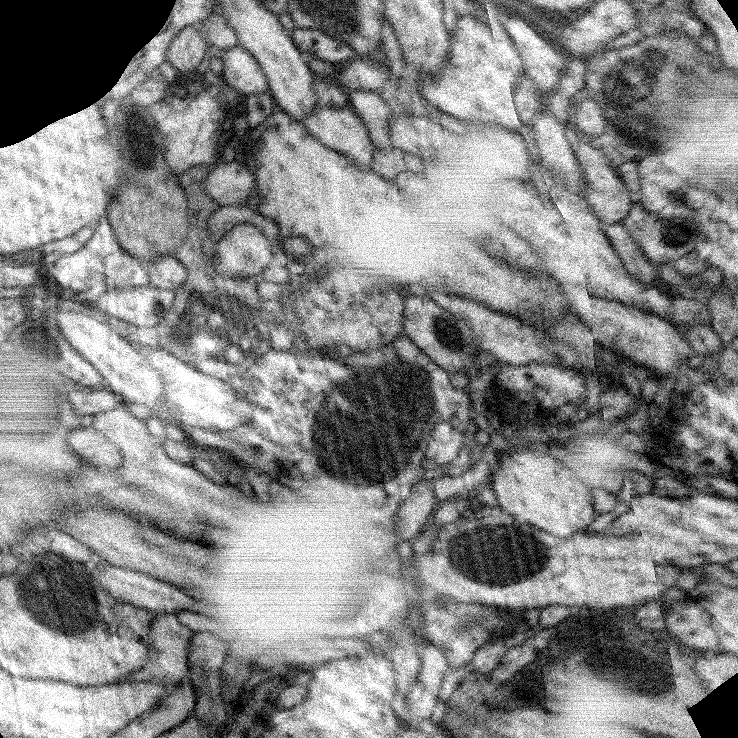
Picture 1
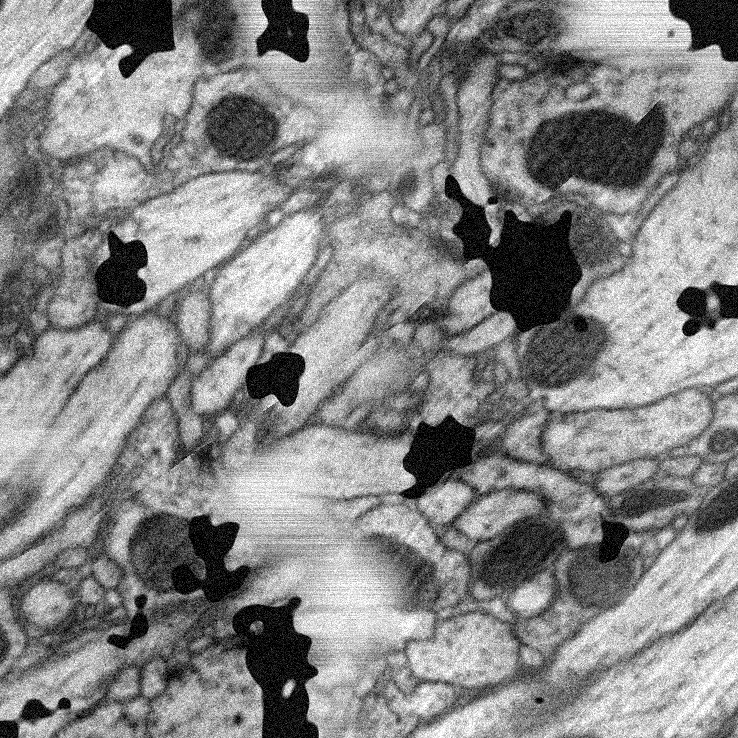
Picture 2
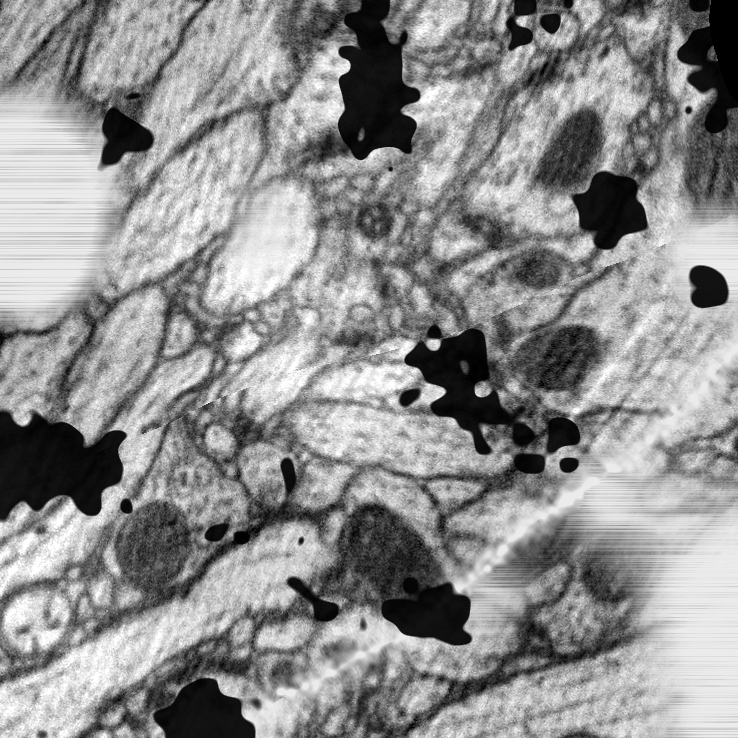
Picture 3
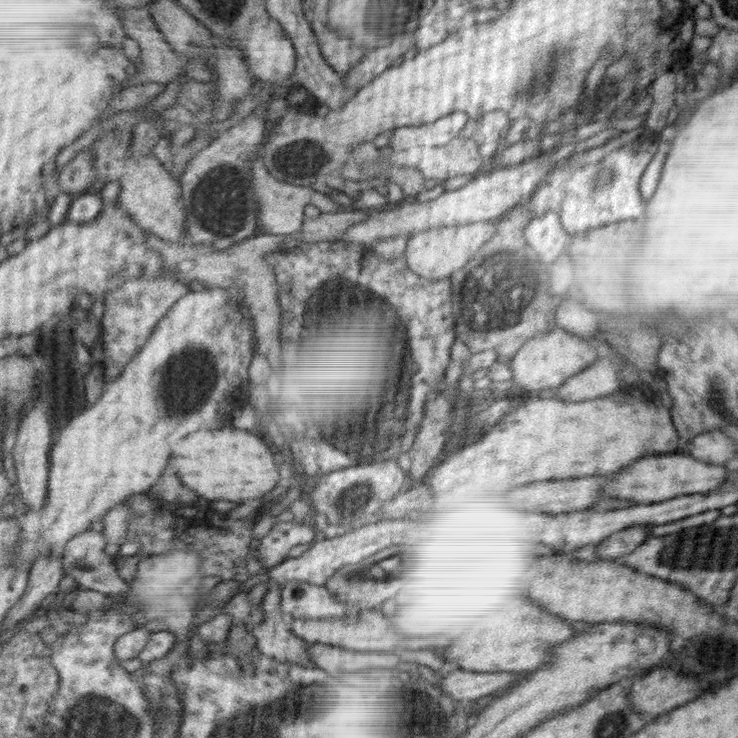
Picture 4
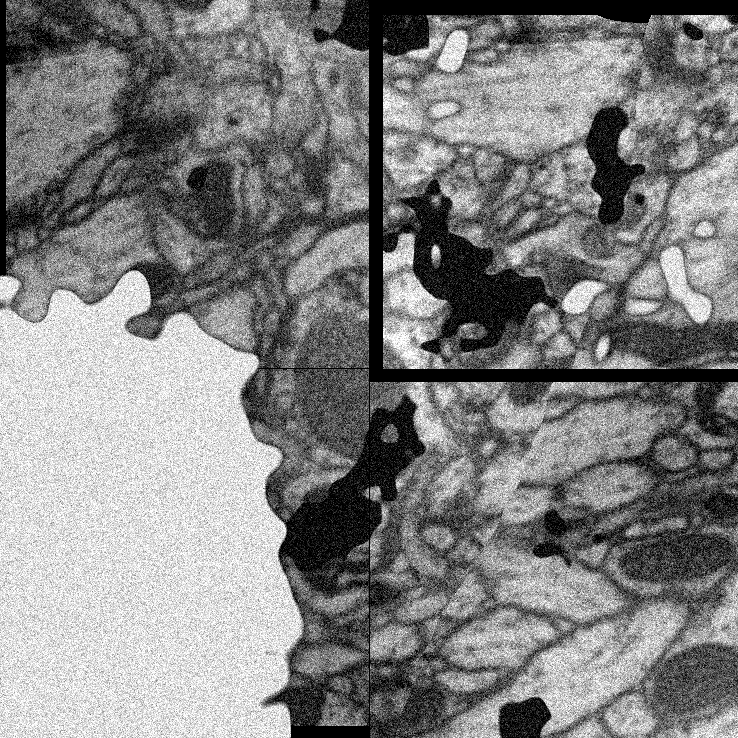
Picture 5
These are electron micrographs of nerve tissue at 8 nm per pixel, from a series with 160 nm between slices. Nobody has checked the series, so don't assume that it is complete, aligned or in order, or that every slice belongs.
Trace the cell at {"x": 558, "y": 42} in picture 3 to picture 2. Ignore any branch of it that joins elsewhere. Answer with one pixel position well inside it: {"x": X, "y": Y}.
{"x": 531, "y": 25}

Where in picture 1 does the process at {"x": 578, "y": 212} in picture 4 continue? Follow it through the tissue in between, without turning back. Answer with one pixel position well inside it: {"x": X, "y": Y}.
{"x": 101, "y": 266}

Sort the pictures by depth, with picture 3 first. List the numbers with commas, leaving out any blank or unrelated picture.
3, 2, 5, 4, 1

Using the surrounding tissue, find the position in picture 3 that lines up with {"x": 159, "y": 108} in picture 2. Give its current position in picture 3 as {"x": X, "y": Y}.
{"x": 149, "y": 60}

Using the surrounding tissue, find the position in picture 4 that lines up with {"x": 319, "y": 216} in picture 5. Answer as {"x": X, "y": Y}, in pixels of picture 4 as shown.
{"x": 328, "y": 212}

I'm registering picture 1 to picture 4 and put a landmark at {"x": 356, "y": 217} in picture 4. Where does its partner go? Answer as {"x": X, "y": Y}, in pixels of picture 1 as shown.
{"x": 269, "y": 492}

